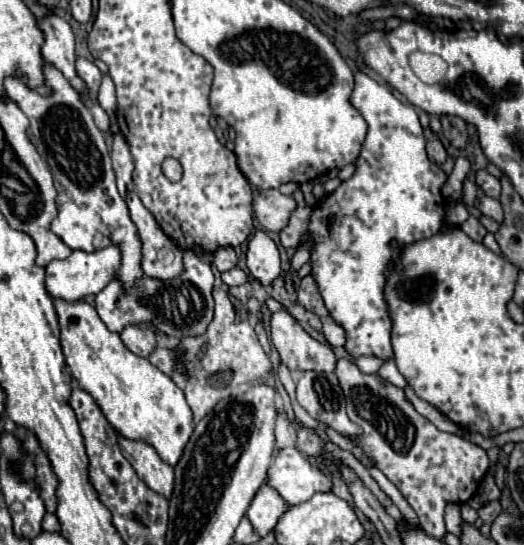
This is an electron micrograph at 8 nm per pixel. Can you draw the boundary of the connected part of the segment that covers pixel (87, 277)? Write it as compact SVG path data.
M110 245L102 251L94 251L94 253L84 253L84 251L72 251L72 255L68 259L62 261L52 261L46 265L46 289L54 299L64 299L64 301L80 301L88 295L96 295L100 293L110 281L112 277L116 277L120 265L120 249L116 245Z

